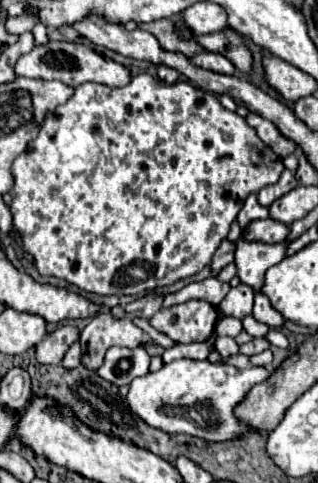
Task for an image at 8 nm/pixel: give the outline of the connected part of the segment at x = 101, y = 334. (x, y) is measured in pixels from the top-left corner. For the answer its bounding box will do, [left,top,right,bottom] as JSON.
[80,313,144,371]

